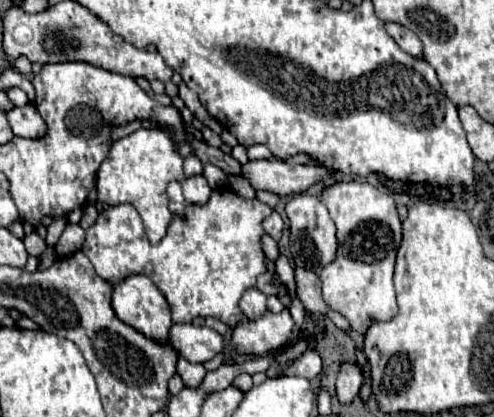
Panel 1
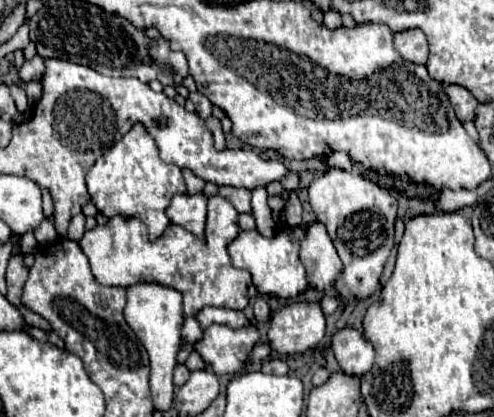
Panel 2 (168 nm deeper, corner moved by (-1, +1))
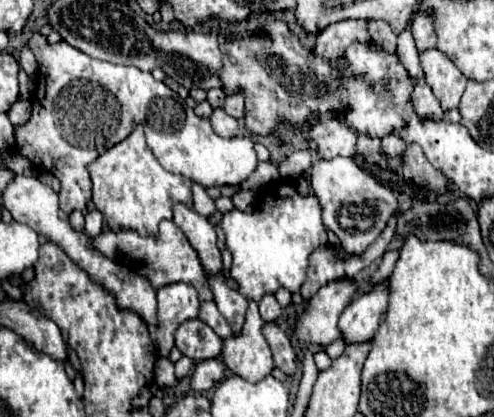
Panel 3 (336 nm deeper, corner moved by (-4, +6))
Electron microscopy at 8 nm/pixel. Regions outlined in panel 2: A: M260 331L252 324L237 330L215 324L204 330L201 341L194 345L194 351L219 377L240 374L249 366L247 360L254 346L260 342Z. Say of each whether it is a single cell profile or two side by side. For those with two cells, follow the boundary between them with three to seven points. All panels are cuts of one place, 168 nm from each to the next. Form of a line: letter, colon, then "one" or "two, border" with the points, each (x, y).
A: one

